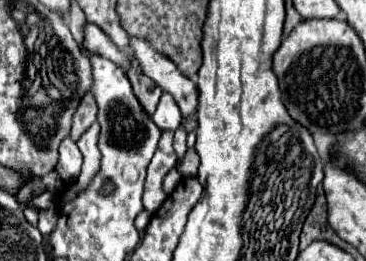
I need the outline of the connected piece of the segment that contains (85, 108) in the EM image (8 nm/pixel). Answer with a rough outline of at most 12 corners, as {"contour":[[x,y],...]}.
{"contour":[[91,92],[73,114],[71,138],[77,140],[97,118]]}

